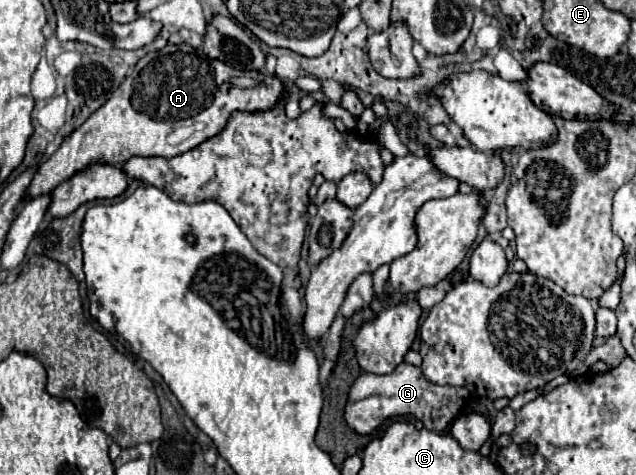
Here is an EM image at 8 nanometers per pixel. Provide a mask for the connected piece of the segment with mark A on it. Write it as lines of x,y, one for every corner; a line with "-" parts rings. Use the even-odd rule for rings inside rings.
168,45
160,51
148,53
146,57
142,57
132,75
126,77
126,81
112,93
112,97
98,109
94,111
62,145
56,153
52,153
42,165
38,165
36,175
32,177
32,183
26,191
26,199
32,197
40,197
40,195
48,195
52,193
54,187
58,187
62,181
70,179
74,173
80,173
82,169
94,165
94,163
102,163
102,165
114,165
120,167
124,161
128,161
134,155
140,157
174,157
180,153
186,153
194,147
198,147
202,141
214,137
216,133
220,133
230,117
232,111
264,111
270,109
274,103
280,101
284,91
284,85
276,79
276,77
264,77
258,71
238,71
228,67
222,61
212,61
206,55
198,55
196,49
192,49
190,45
-
232,77
252,77
252,79
262,79
262,85
256,85
252,89
242,89
242,87
230,87
228,91
220,91
220,87
224,83
228,83

